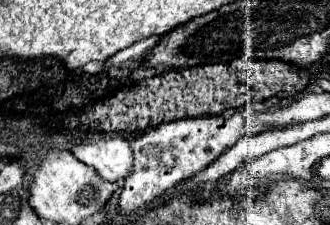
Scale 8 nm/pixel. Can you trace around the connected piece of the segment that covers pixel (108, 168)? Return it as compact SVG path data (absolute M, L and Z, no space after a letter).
M95 138L89 144L73 148L73 156L97 170L107 182L117 182L133 172L133 154L123 138Z

